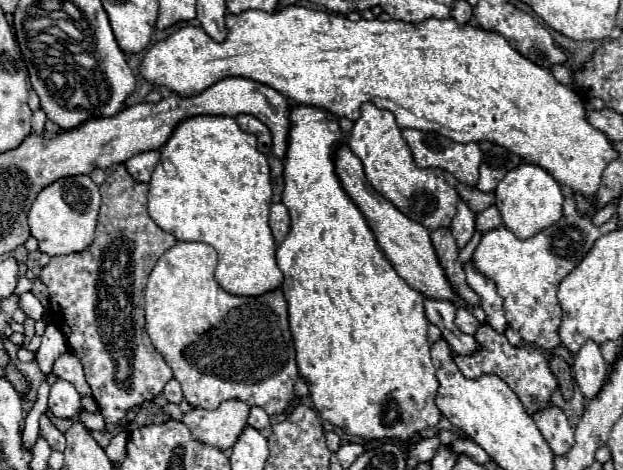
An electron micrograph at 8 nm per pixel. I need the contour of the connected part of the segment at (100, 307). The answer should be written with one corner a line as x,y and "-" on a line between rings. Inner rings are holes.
123,164
115,168
101,184
101,212
97,234
87,248
87,252
69,254
69,256
53,256
51,262
41,270
39,278
49,290
49,316
51,322
65,330
67,346
81,360
85,378
91,386
93,398
103,414
105,422
119,422
125,412
133,406
141,406
145,400
153,400
153,396
161,394
165,384
173,378
173,372
165,358
151,344
145,330
145,284
157,260
177,244
177,240
163,232
147,214
147,184
139,184
127,176

